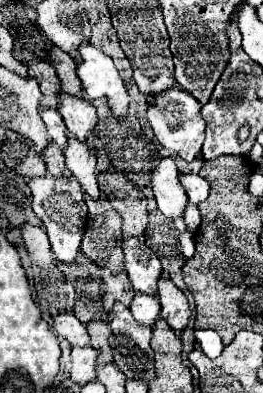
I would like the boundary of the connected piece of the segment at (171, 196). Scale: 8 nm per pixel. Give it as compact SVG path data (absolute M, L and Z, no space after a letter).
M167 157L157 165L153 171L153 193L157 199L159 211L169 217L171 221L177 217L183 217L185 205L187 205L187 193L183 185L179 183L179 171L175 167L175 161Z

